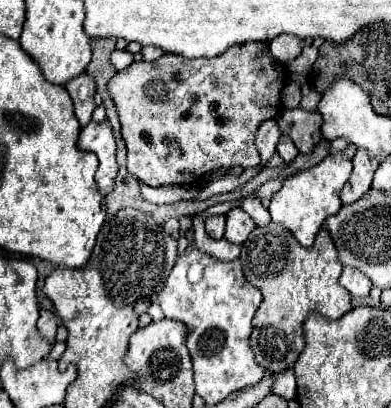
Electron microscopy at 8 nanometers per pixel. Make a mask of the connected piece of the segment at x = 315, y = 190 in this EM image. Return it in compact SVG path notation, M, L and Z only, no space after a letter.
M331 153L315 167L291 175L271 199L271 205L269 205L271 221L287 227L303 247L311 247L323 221L341 209L339 193L347 183L351 169L353 169L351 159L347 159L343 153Z

